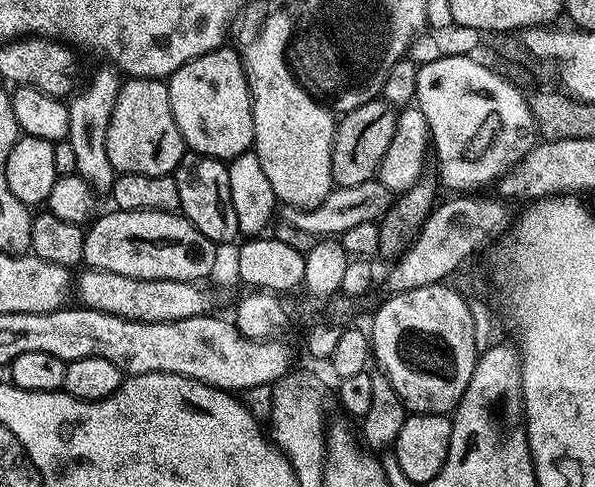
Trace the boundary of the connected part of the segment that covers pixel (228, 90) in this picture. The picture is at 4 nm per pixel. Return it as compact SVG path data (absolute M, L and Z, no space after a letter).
M224 44L218 50L189 60L171 74L167 87L173 120L177 120L177 128L181 128L188 151L230 160L252 149L255 129L251 89L247 87L245 62L240 58L238 49Z

